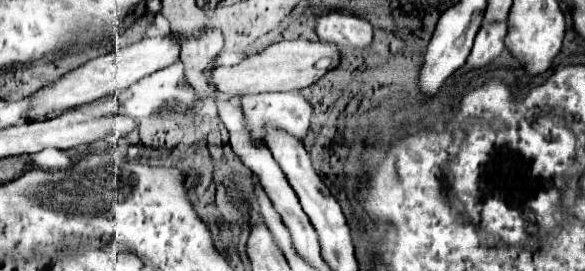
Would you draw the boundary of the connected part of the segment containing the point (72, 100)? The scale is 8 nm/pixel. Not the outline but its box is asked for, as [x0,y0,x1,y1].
[27,32,187,116]

